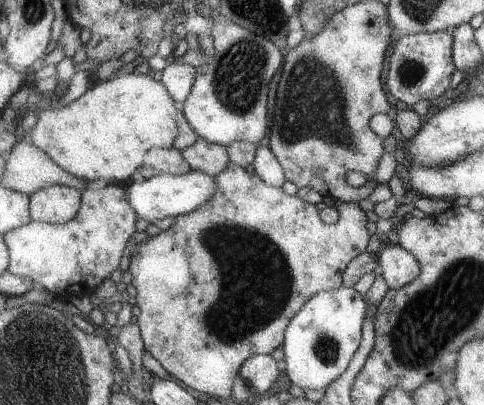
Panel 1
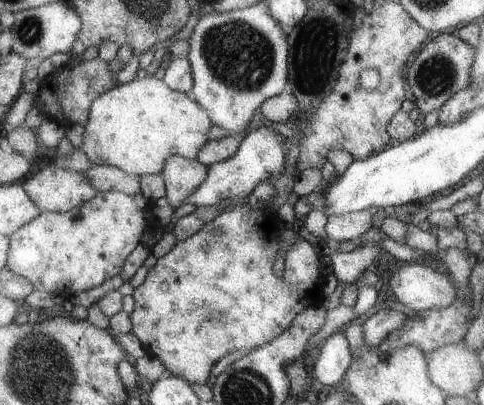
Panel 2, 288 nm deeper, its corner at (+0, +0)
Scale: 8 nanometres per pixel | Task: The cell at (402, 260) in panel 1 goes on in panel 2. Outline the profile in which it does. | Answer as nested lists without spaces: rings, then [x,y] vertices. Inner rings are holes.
[[[427,264],[401,266],[397,272],[393,272],[393,276],[389,276],[389,284],[397,300],[415,314],[433,308],[447,310],[459,298],[455,282],[447,274],[429,268]]]

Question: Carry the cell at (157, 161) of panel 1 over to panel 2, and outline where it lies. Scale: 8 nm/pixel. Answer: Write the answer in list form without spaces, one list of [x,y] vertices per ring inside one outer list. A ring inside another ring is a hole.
[[[171,156],[165,170],[161,172],[167,182],[167,198],[175,208],[191,202],[189,198],[207,182],[209,166],[199,160],[183,156]]]

